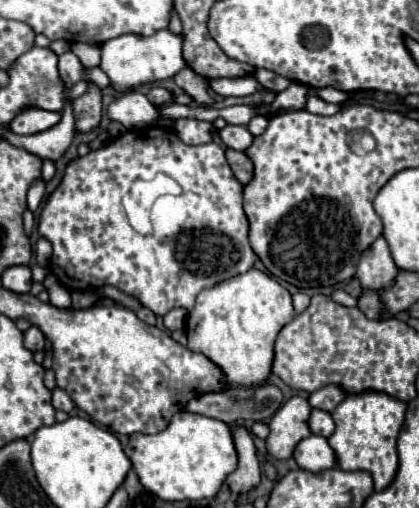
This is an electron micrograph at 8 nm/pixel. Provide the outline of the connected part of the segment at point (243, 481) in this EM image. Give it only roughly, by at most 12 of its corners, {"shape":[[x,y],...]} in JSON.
{"shape":[[231,426],[239,464],[227,476],[233,492],[249,492],[261,476],[257,448],[245,426]]}

